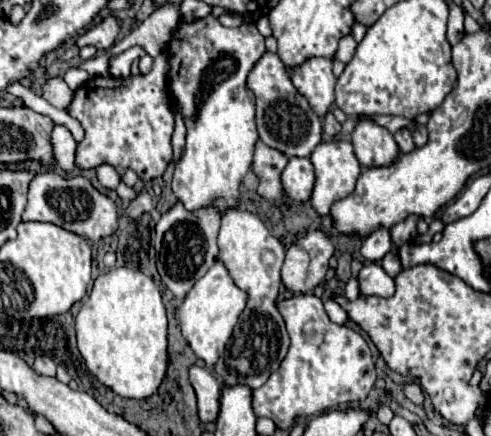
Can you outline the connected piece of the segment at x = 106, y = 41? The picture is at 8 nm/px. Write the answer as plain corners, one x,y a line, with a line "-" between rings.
107,16
101,24
93,26
91,30
87,30
85,34
81,34
77,38
77,46
95,46
95,48
111,48
115,44
115,38
117,38
117,32
119,32
119,22
113,18
113,16

